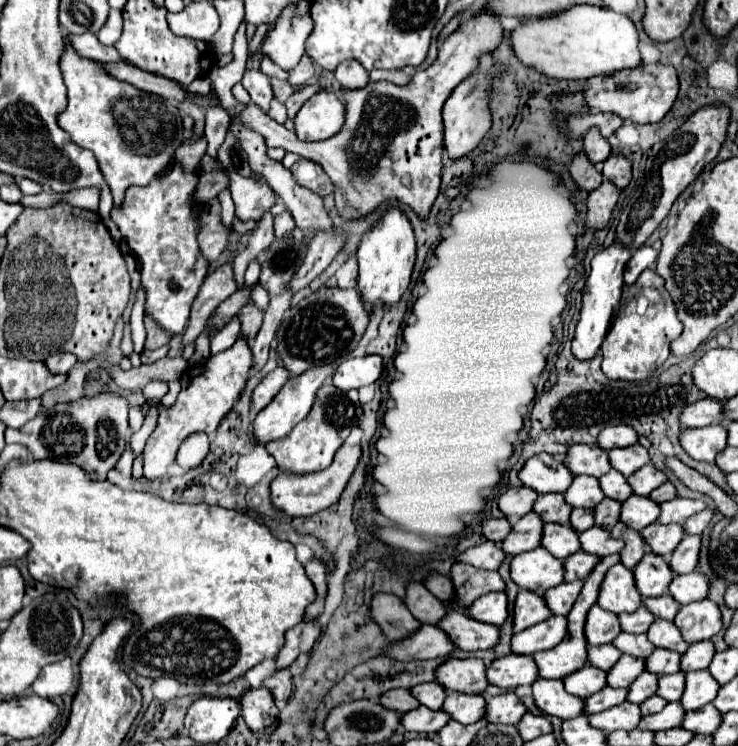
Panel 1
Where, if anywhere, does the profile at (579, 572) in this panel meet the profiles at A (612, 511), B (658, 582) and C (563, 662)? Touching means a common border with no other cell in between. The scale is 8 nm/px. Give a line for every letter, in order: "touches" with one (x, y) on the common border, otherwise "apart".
A: apart
B: apart
C: touches (591, 570)

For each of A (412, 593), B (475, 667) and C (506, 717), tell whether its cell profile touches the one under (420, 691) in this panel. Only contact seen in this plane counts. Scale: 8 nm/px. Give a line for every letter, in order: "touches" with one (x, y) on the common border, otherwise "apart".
A: apart
B: touches (440, 685)
C: apart

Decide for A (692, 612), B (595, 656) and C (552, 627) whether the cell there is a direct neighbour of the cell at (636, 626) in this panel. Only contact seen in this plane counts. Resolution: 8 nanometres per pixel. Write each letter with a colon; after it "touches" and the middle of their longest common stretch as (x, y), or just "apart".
A: apart
B: apart
C: apart

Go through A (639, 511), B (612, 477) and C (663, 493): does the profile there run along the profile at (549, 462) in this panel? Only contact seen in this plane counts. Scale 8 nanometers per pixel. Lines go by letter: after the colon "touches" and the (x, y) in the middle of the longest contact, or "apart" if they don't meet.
A: apart
B: apart
C: apart

